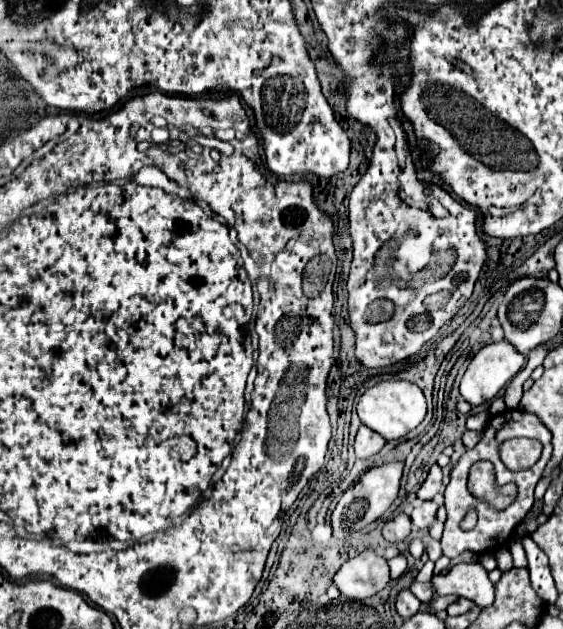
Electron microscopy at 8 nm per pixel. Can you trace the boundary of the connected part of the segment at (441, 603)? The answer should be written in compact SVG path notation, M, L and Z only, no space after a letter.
M444 595L444 597L438 597L438 599L430 601L430 607L428 607L428 603L424 603L420 607L420 611L422 613L438 613L438 611L444 611L450 603L452 603L452 597L450 595Z

